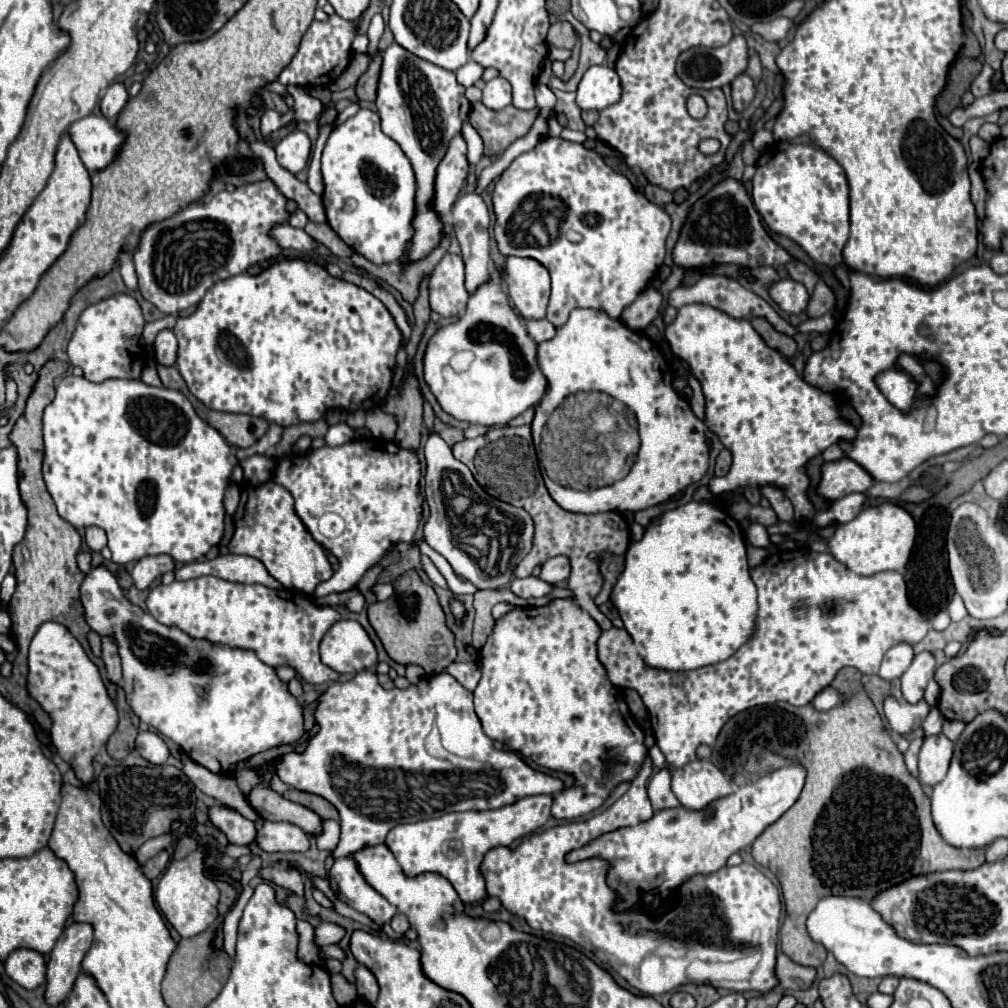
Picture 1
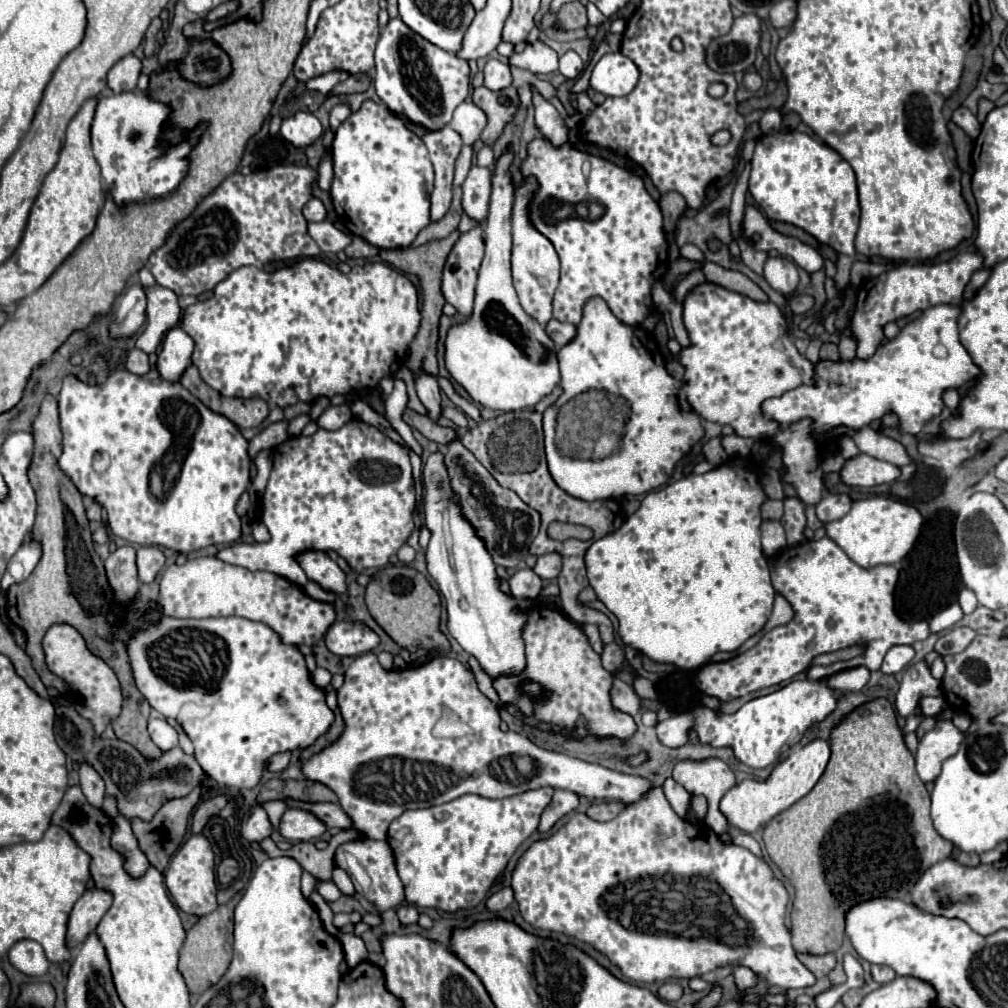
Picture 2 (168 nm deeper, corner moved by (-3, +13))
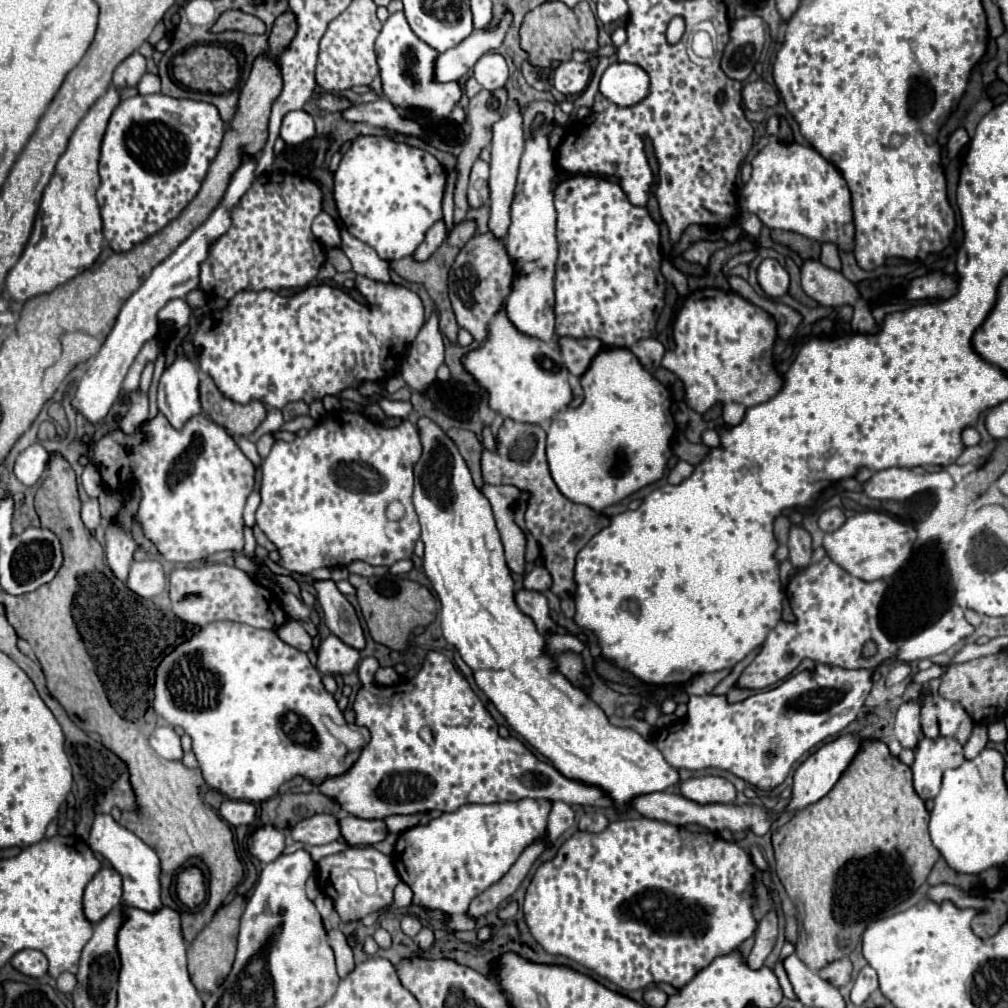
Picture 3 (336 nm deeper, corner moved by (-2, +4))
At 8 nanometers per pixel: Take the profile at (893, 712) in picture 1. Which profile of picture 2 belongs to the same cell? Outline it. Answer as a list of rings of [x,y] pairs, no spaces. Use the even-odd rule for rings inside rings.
[[[925,697],[925,701],[921,701],[921,709],[927,715],[939,713],[943,705],[945,705],[945,697]]]

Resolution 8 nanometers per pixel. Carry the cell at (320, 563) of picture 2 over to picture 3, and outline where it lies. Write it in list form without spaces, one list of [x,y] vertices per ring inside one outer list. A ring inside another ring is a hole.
[[[332,580],[316,582],[314,584],[318,592],[318,602],[324,610],[324,622],[330,628],[334,636],[338,636],[344,644],[362,650],[366,646],[362,626],[358,622],[358,616],[352,608],[352,604],[342,596]]]

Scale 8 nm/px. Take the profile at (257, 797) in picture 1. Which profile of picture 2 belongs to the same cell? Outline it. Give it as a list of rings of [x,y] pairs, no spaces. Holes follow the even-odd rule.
[[[285,801],[287,807],[299,807],[305,811],[311,811],[319,821],[323,821],[329,829],[331,827],[343,827],[351,829],[351,821],[345,815],[345,811],[337,803],[319,803],[319,805],[299,805],[299,801]]]

